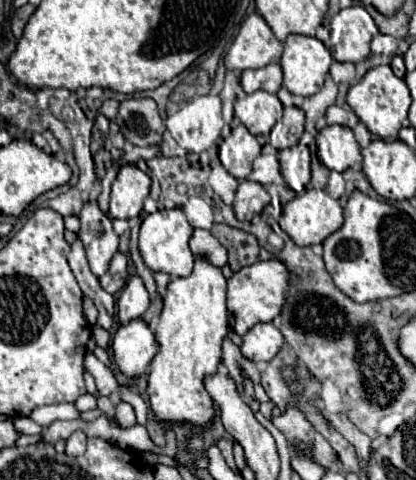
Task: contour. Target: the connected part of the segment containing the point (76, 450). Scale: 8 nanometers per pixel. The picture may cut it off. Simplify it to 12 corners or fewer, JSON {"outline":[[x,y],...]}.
{"outline":[[76,430],[66,440],[66,454],[80,456],[86,450],[86,434]]}

